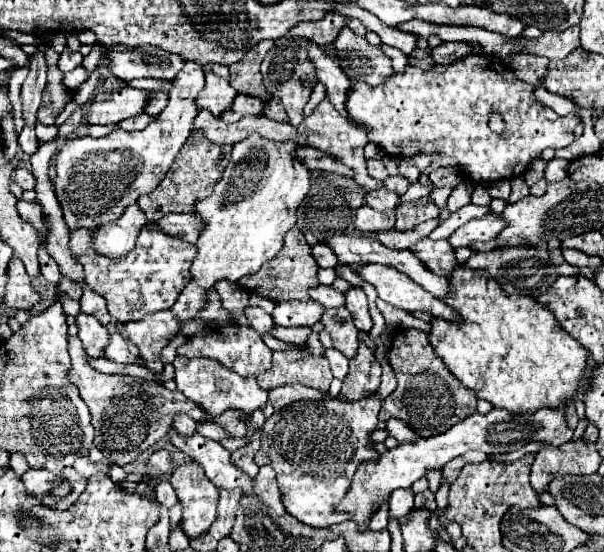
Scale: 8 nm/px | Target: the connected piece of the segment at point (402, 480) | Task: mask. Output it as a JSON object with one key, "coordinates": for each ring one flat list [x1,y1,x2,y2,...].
{"coordinates":[[492,408,486,416,476,412,438,436,418,438,416,442,398,444,396,448,380,454,376,462,364,462,364,466,358,466,352,486,348,494,342,498,340,506,336,506,336,512,348,514,352,522,356,522,358,530,366,530,368,520,380,510,384,498,388,498,392,490,410,488,418,478,424,478,428,470,438,470,446,466,450,460,470,450,480,450,486,454,506,454,522,448,532,440,542,440,550,446,562,446,570,438,572,438,572,430,564,422,564,410,542,408,532,414,512,414,508,410]]}

